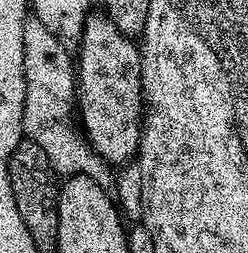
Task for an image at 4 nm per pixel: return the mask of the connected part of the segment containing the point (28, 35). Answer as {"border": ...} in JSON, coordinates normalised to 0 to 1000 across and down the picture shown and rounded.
{"border":[[[117,63],[97,83],[89,111],[89,237],[97,241],[97,296],[105,300],[105,395],[89,474],[97,478],[97,526],[109,557],[153,569],[169,601],[202,632],[202,648],[234,664],[238,684],[258,696],[294,688],[339,688],[363,711],[379,711],[415,751],[452,759],[468,747],[468,688],[456,660],[371,597],[371,577],[351,545],[302,494],[286,498],[274,478],[294,478],[298,439],[315,419],[315,344],[306,336],[306,285],[298,273],[294,217],[274,217],[274,198],[254,182],[246,138],[202,126],[185,95],[141,63]]]}

